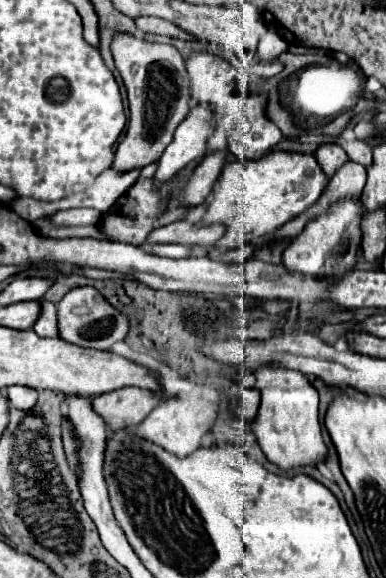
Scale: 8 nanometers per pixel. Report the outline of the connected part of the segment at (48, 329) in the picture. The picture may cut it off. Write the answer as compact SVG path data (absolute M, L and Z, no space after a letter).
M43 300L41 302L41 314L39 320L35 322L33 330L43 336L43 338L59 338L59 328L57 328L57 304Z

